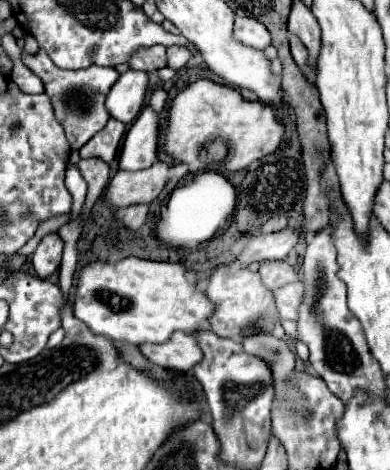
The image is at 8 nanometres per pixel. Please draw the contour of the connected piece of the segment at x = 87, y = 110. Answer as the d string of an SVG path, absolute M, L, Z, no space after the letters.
M42 49L34 55L22 53L22 61L26 63L28 69L32 69L44 81L46 95L52 99L54 113L56 113L58 121L64 125L66 139L72 149L78 151L86 141L90 141L98 131L104 129L106 121L110 119L108 111L104 109L104 99L108 95L108 89L114 85L114 81L118 77L118 71L114 67L90 65L88 69L68 71L68 69L56 67Z

